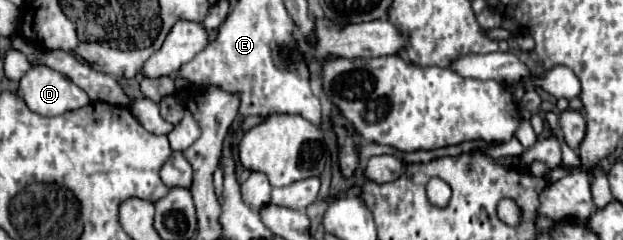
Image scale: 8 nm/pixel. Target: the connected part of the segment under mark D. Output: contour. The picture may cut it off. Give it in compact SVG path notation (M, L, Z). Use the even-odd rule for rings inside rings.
M34 65L20 79L20 93L30 111L46 117L62 115L90 103L90 97L78 85L46 65Z

